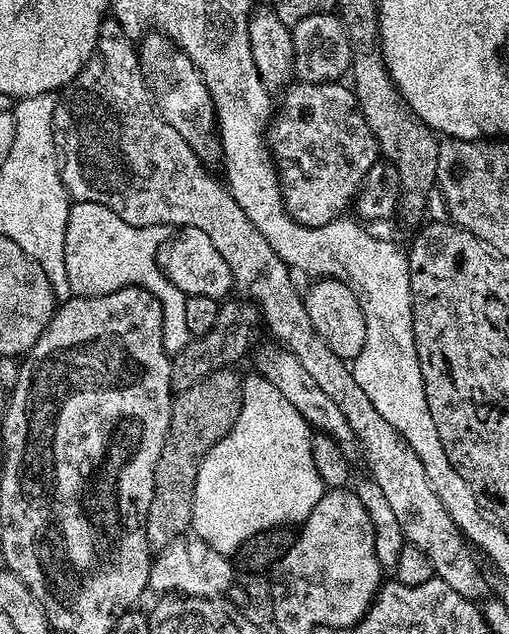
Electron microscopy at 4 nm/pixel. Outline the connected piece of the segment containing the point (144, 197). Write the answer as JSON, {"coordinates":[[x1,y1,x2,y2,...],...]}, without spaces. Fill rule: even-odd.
{"coordinates":[[106,18,100,23,96,51,88,59,86,66,82,66,80,73,55,97,52,106,52,143,58,153,60,177,73,201,98,202,98,206,114,210,114,214,118,214,122,222,130,222,130,226,166,224,177,229,197,228,208,235,210,242,214,242,214,250,218,250,226,266,230,266,235,291,260,309,263,323,272,331,271,339,280,347,290,350,294,358,302,362,314,382,318,382,320,389,334,401,338,410,342,410,346,422,350,422,350,430,354,430,359,451,362,456,364,452,364,460,372,471,369,472,370,478,378,482,378,486,382,486,382,494,394,509,405,541,418,546,418,550,422,550,422,554,430,558,435,579,446,582,450,590,458,590,458,594,468,600,480,602,488,592,488,580,480,569,481,561,456,528,454,518,450,518,450,514,446,512,446,506,442,506,442,498,434,494,434,486,430,486,430,478,426,478,422,462,418,462,418,456,414,454,414,450,410,450,402,434,398,434,398,430,390,426,390,422,386,422,386,418,382,418,378,410,374,410,374,402,370,402,370,398,366,398,363,393,362,386,354,382,349,361,338,358,338,354,334,354,334,350,326,346,326,338,322,338,322,334,314,330,314,322,310,322,310,314,306,314,301,289,296,289,296,284,292,281,293,273,288,265,282,262,282,258,278,258,278,254,274,254,274,250,270,250,270,242,266,242,266,238,258,234,258,226,254,226,254,222,250,222,250,218,242,214,242,206,234,202,227,187,208,173,211,171,204,161,197,158,196,151,184,141,182,134,178,134,178,130,174,130,170,122,160,117,140,69,137,45,114,18]]}

